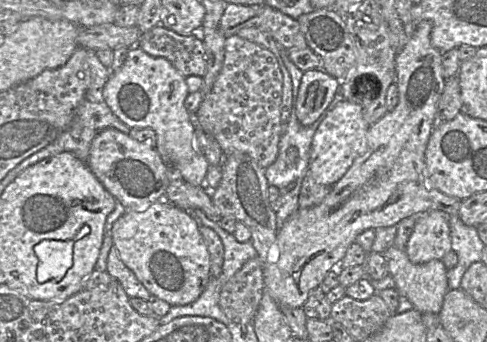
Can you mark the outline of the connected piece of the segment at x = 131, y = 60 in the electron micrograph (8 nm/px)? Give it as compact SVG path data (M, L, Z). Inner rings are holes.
M139 46L130 48L123 66L110 76L103 89L104 99L111 111L130 129L153 129L156 133L155 148L163 161L169 168L177 170L187 183L200 186L206 182L210 165L205 155L195 146L195 120L185 107L189 93L186 77L170 61L163 57L150 56Z

